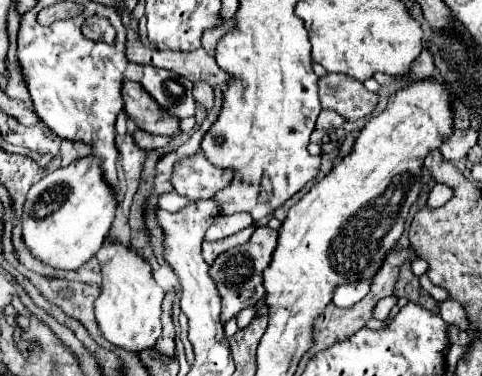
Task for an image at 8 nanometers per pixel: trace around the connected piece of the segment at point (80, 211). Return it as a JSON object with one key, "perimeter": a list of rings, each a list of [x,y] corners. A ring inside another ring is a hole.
{"perimeter":[[[83,156],[65,168],[49,172],[27,194],[23,212],[23,240],[35,258],[63,270],[77,270],[103,244],[115,210],[119,206],[115,190],[103,180],[101,158]]]}

